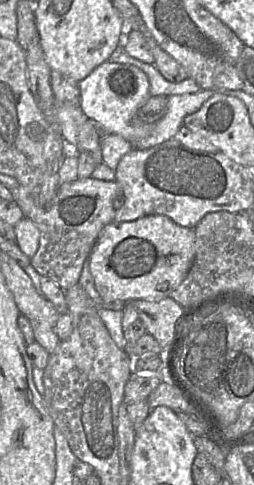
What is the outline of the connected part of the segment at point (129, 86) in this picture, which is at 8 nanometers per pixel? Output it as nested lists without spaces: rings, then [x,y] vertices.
[[[108,60],[78,84],[82,111],[88,118],[94,120],[104,133],[120,135],[132,146],[152,134],[155,123],[139,121],[137,116],[138,110],[151,97],[148,76],[140,68]]]

